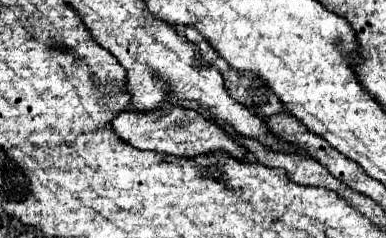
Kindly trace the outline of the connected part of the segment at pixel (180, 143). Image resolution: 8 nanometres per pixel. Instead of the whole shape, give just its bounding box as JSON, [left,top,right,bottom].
[112,104,248,160]

